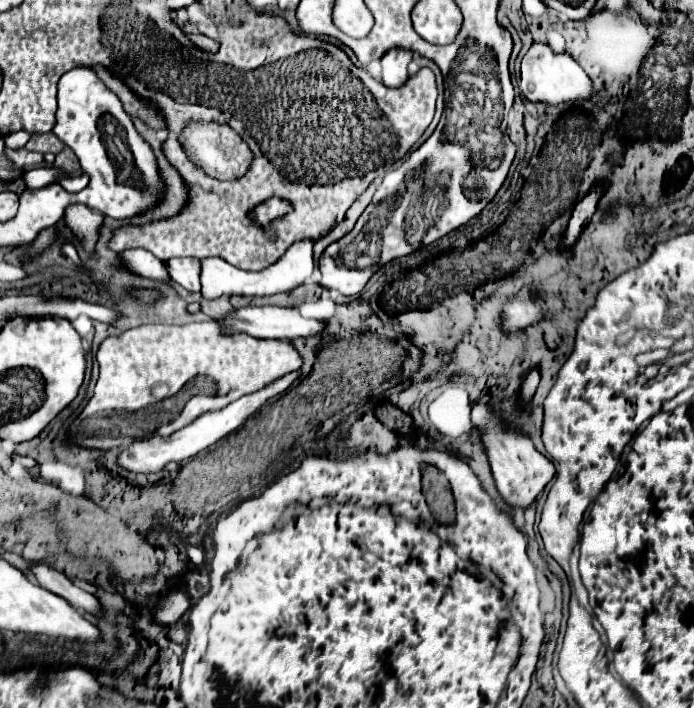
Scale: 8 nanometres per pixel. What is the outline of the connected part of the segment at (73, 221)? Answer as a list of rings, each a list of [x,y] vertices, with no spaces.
[[[73,204],[67,208],[63,220],[83,240],[83,246],[91,252],[97,242],[97,230],[103,222],[101,214],[83,204]]]

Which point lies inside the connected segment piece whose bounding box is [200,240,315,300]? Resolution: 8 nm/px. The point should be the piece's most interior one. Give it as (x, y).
(218, 278)

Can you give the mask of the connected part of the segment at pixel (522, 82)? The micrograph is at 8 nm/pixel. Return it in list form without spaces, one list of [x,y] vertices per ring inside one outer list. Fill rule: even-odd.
[[[533,42],[527,50],[525,58],[521,60],[519,70],[519,90],[531,102],[545,102],[545,104],[577,104],[581,100],[589,100],[593,96],[593,86],[589,76],[583,68],[567,54],[567,52],[553,52],[547,44]]]

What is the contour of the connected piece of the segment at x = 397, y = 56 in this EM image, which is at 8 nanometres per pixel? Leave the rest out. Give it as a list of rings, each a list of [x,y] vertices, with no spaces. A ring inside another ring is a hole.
[[[391,48],[391,52],[385,52],[381,62],[381,74],[383,74],[383,84],[397,88],[407,80],[407,64],[411,62],[413,52],[407,52],[403,48]]]

